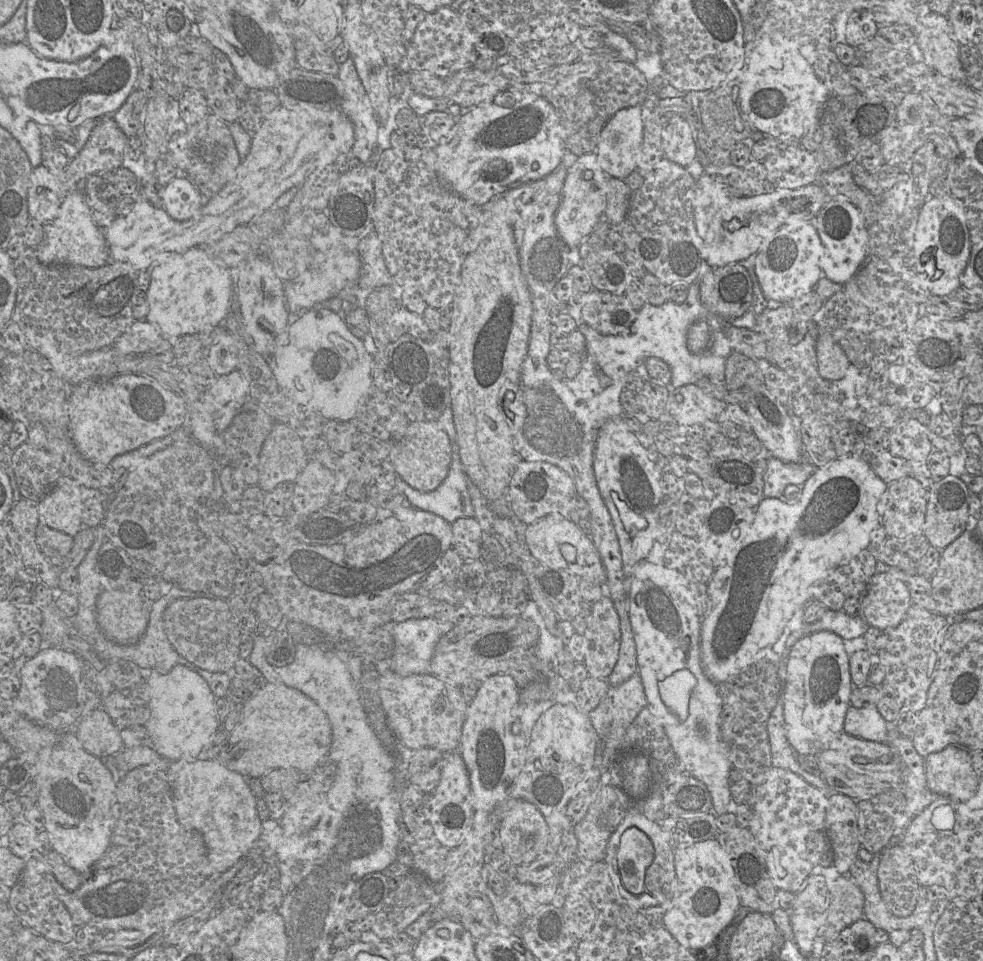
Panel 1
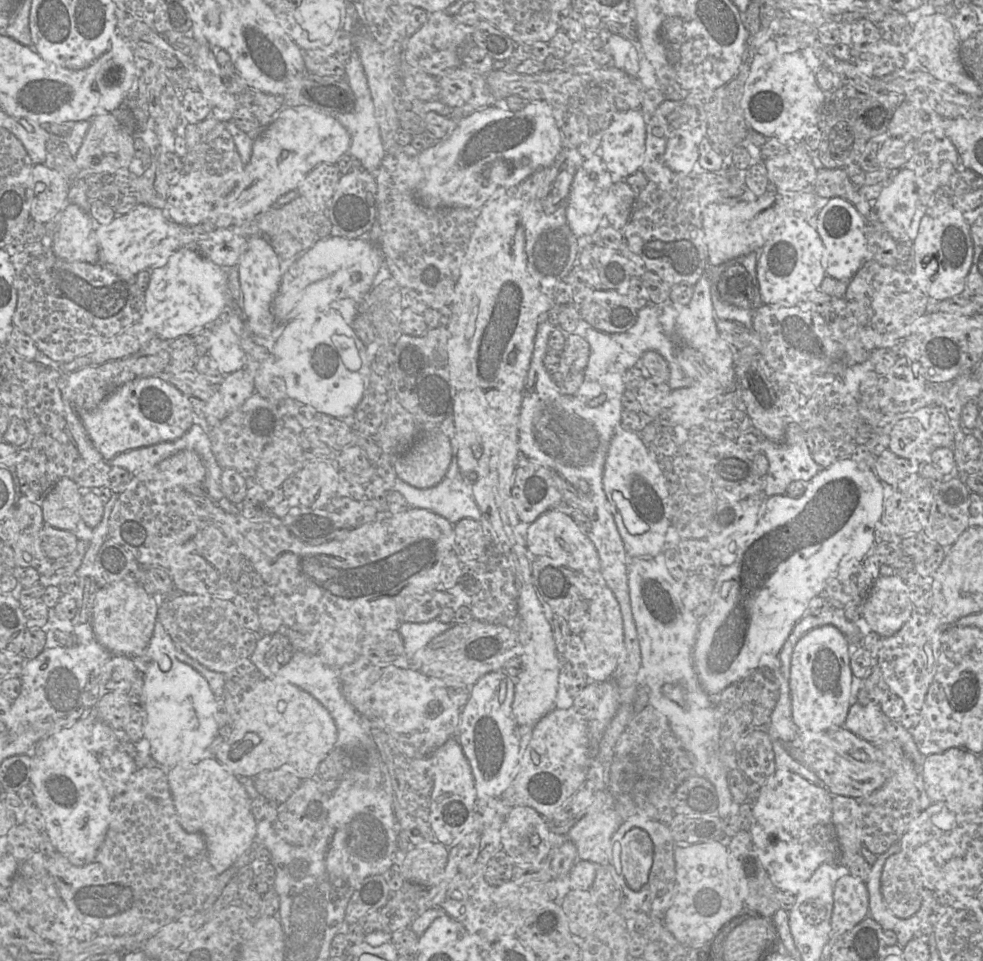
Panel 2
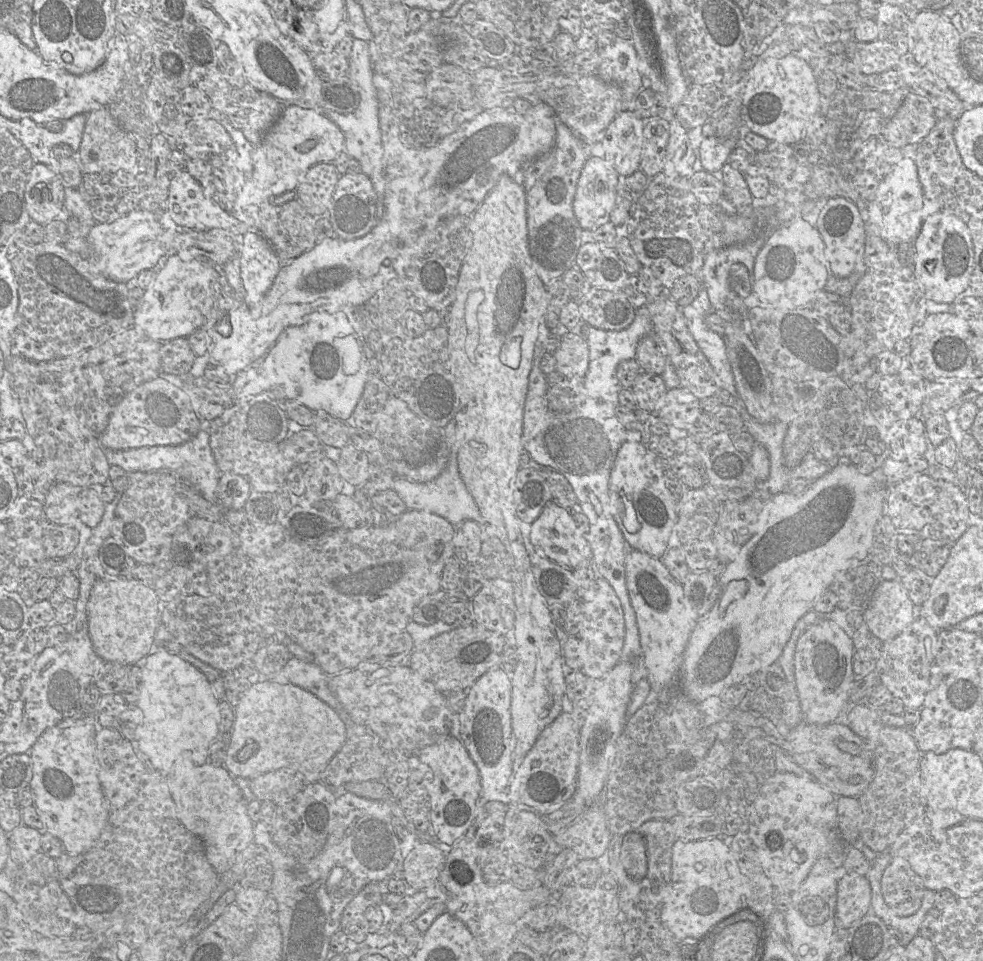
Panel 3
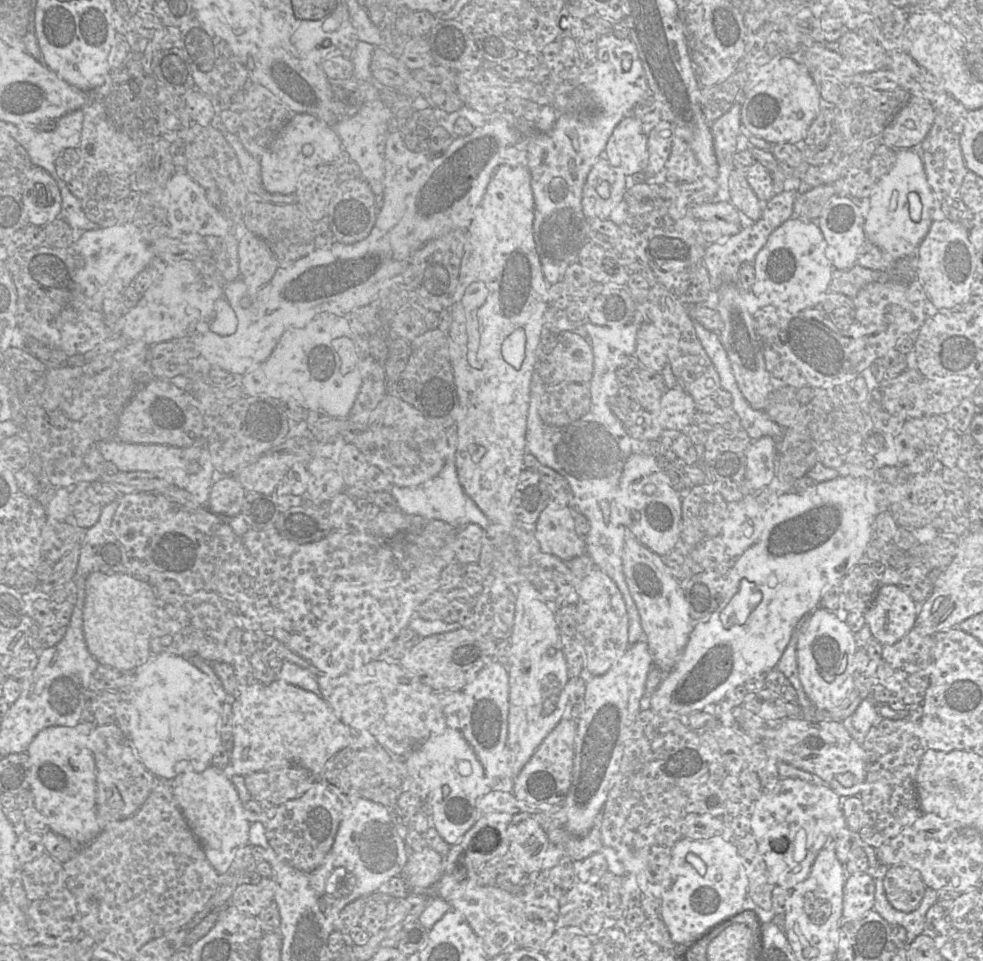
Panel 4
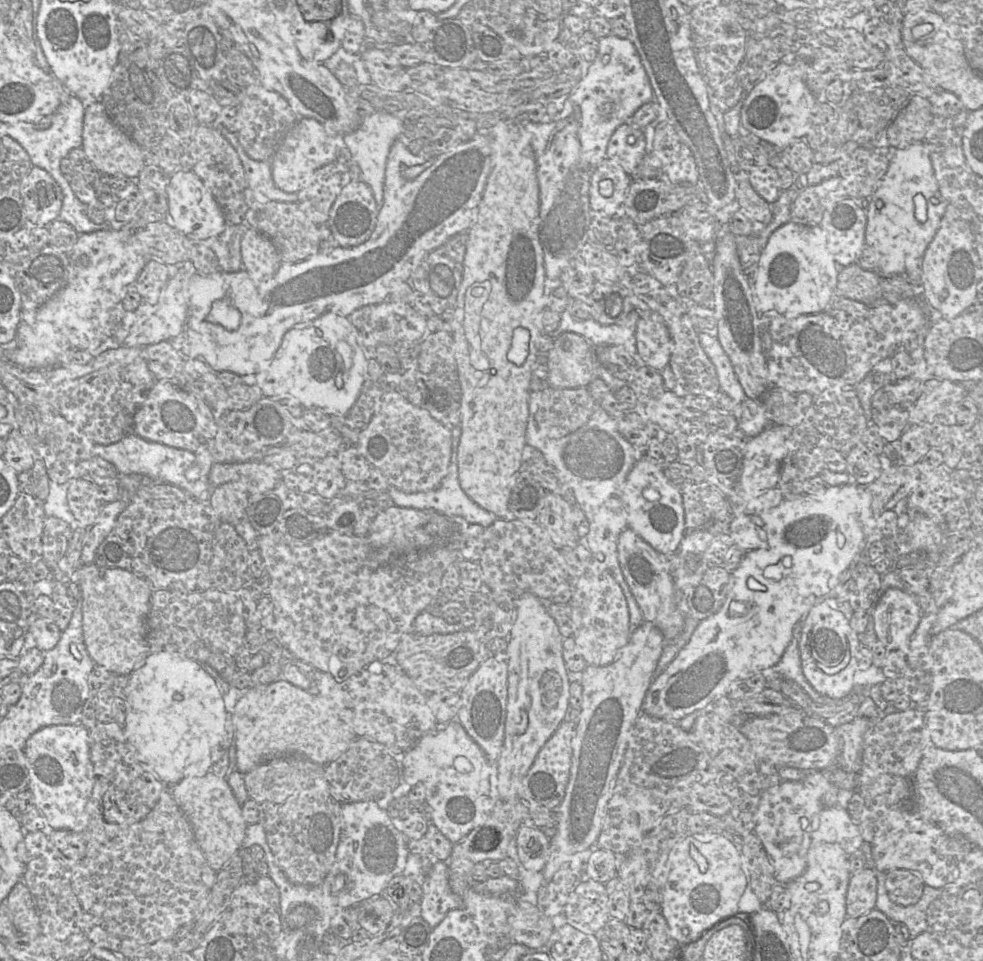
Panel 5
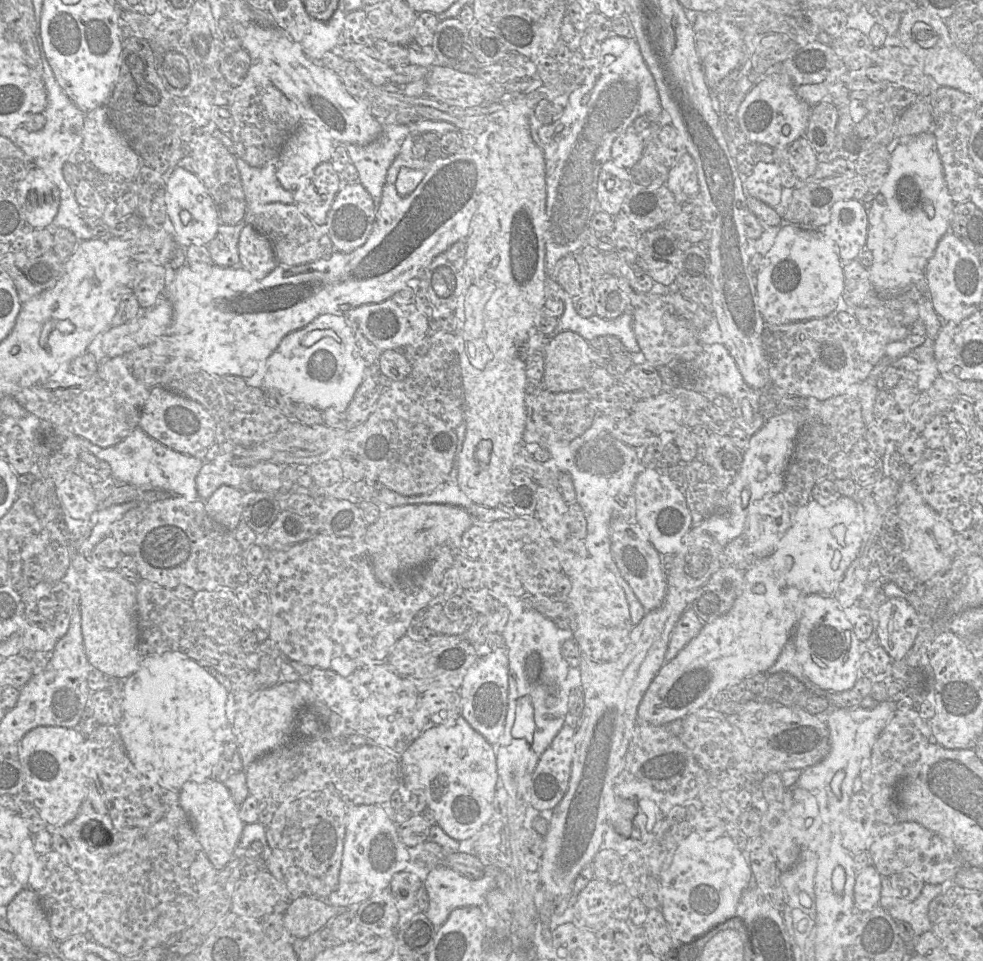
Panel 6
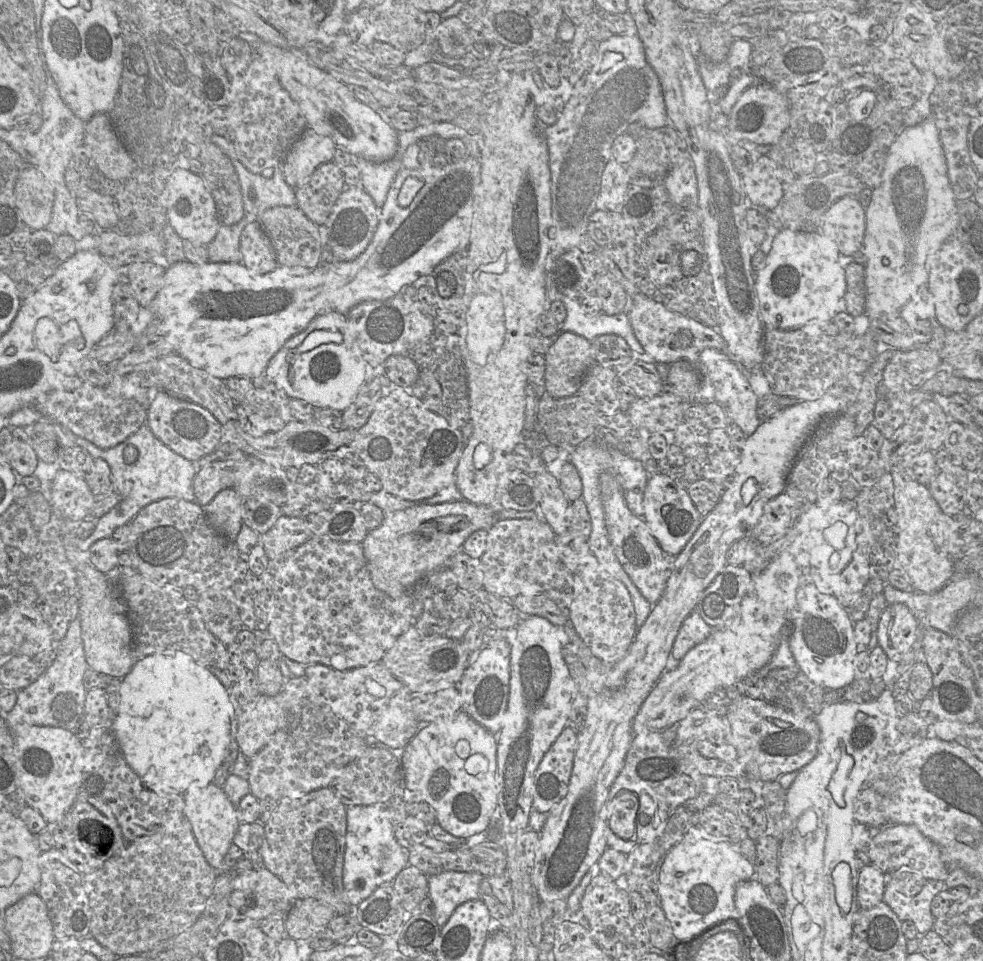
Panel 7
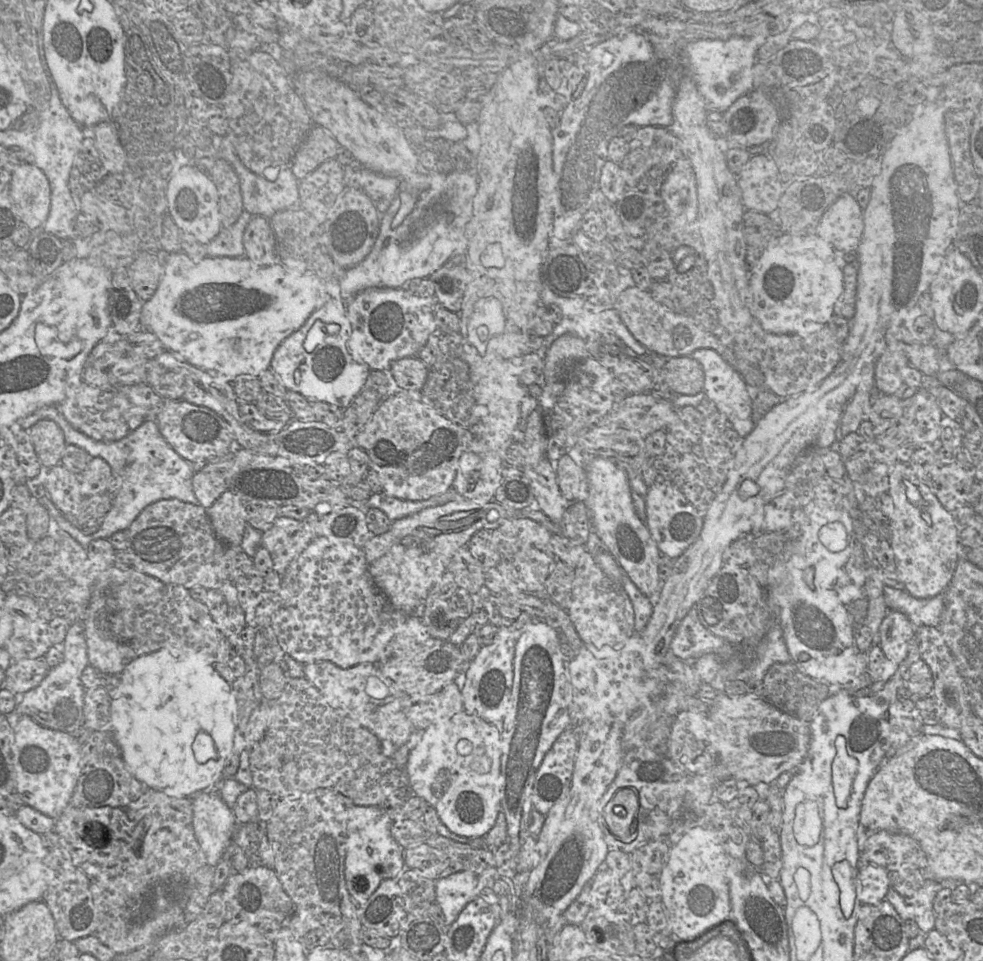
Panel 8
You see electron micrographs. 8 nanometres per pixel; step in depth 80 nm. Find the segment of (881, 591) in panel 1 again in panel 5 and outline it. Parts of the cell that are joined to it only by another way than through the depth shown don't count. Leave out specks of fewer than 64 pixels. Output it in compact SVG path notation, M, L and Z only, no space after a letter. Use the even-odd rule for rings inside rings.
M898 588L886 589L869 611L877 639L887 651L909 647L922 615L915 596Z

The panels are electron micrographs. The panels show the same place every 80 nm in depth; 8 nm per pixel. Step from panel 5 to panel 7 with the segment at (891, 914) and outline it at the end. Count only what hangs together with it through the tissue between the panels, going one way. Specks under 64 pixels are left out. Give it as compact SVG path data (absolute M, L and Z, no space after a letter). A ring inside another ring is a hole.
M887 879L883 902L896 914L902 922L911 920L917 929L918 937L933 929L935 918L931 912L931 903L934 897L946 889L945 882L939 880L926 880L921 891L908 897L897 891Z

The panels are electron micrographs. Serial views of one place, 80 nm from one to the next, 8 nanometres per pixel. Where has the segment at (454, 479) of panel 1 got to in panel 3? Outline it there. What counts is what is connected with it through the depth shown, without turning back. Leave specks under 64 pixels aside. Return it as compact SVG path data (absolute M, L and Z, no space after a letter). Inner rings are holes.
M453 439L449 442L446 467L439 476L424 483L416 483L404 477L396 477L392 489L404 501L407 510L426 511L437 514L454 526L459 526L465 520L476 521L481 527L486 524L478 506L460 476L457 463L457 441L455 443Z

